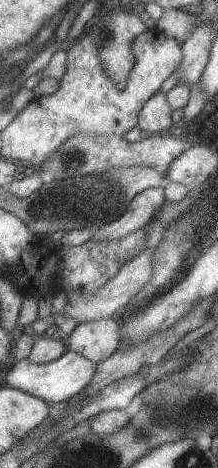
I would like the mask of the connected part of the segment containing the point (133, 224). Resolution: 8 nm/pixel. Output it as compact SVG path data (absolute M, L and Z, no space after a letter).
M164 186L145 189L134 197L124 214L99 228L93 235L94 242L118 241L138 229L148 228L166 202Z

